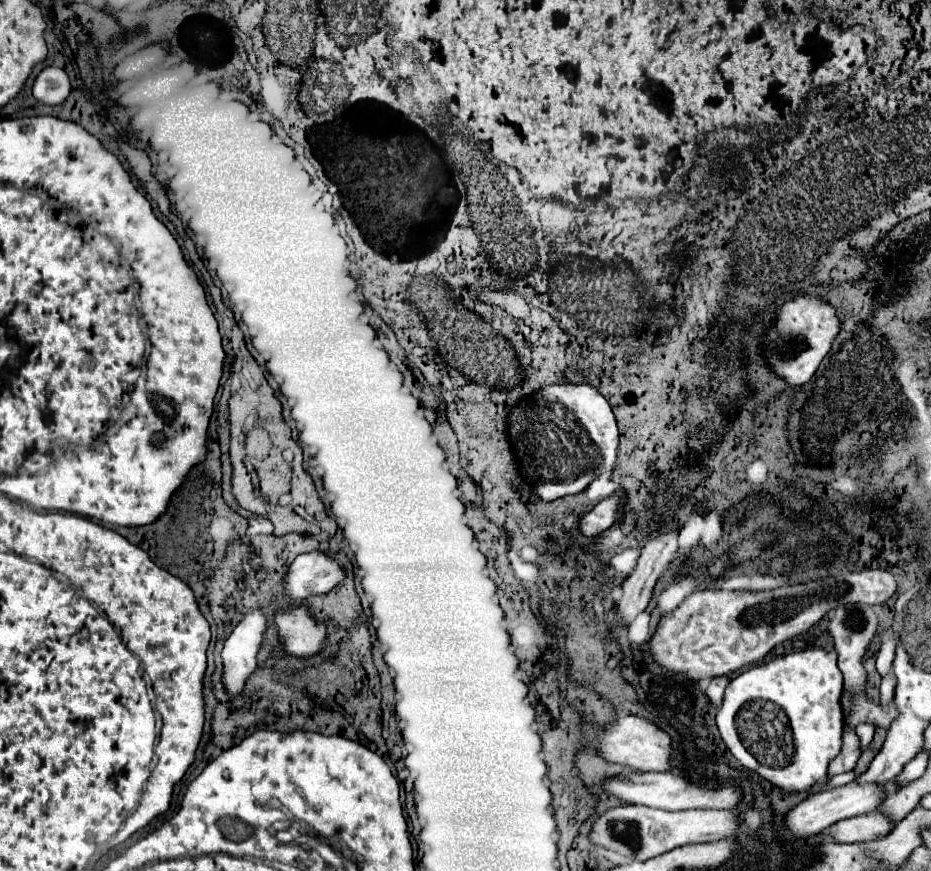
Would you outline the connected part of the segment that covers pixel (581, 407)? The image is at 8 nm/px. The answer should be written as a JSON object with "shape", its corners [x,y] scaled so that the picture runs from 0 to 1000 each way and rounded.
{"shape":[[[594,441],[560,459],[547,475],[547,505],[560,528],[560,542],[581,574],[620,567],[643,544],[656,542],[665,512],[663,485],[652,459],[633,441]]]}

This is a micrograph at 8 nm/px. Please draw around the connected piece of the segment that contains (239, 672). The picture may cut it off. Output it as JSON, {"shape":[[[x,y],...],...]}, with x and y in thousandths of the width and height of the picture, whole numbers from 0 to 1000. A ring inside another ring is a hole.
{"shape":[[[270,700],[242,735],[240,753],[240,790],[244,799],[257,799],[263,790],[263,781],[276,767],[276,746],[280,742],[287,721],[287,710],[280,700]]]}

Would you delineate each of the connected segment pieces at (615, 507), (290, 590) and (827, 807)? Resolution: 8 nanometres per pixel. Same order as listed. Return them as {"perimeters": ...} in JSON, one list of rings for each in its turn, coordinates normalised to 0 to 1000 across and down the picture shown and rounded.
{"perimeters":[[[[656,569],[656,572],[646,574],[633,590],[628,590],[628,595],[626,595],[624,604],[622,604],[624,613],[637,618],[637,615],[646,613],[648,608],[656,606],[667,595],[665,583],[667,583],[665,569]]],[[[351,634],[323,636],[306,664],[306,684],[323,691],[334,682],[349,682],[371,666],[371,652]]],[[[961,896],[955,900],[921,900],[921,898],[914,898],[908,902],[899,902],[899,905],[873,912],[867,918],[863,918],[858,925],[850,928],[850,932],[843,939],[843,953],[850,960],[873,960],[873,958],[884,955],[886,951],[890,951],[893,946],[897,946],[901,941],[940,932],[944,928],[944,923],[948,923],[948,918],[953,916],[955,902],[961,902]]]]}

